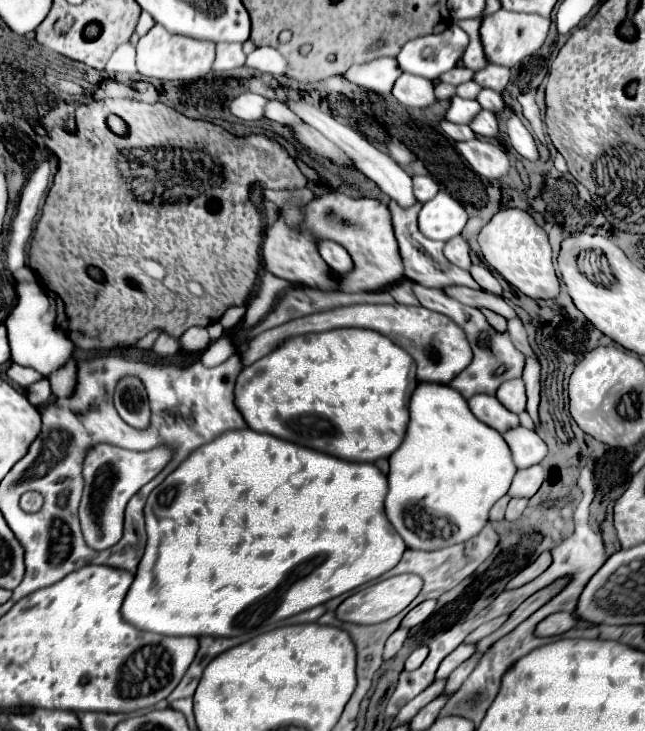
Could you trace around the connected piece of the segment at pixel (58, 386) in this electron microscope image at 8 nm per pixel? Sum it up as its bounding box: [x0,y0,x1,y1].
[47,361,77,397]

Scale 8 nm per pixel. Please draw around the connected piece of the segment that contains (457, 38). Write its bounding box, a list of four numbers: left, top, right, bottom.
[397,25,467,81]

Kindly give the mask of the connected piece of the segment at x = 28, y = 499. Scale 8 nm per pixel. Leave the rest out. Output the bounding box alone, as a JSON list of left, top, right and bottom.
[21,491,43,511]

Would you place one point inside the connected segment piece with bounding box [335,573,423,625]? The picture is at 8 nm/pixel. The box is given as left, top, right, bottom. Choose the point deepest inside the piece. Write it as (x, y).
(379, 602)

